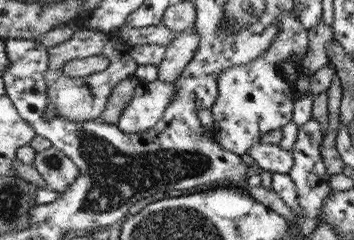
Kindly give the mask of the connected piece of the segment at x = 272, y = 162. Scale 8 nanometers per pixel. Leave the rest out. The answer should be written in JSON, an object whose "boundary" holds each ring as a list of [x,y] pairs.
{"boundary":[[[258,143],[248,149],[248,154],[259,167],[273,174],[288,174],[294,164],[293,154],[281,148],[279,144]]]}

